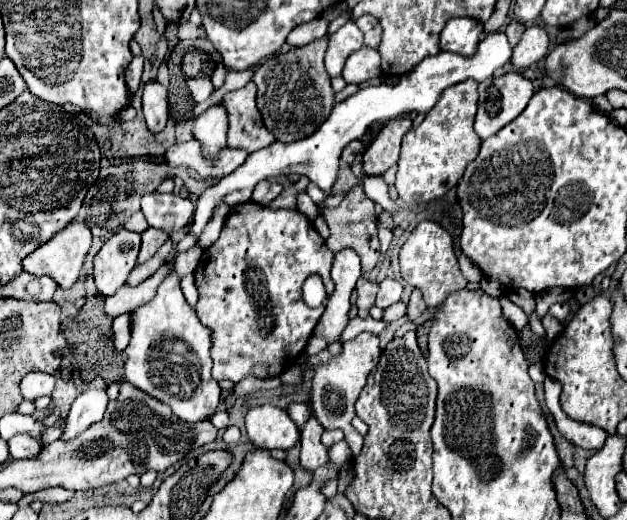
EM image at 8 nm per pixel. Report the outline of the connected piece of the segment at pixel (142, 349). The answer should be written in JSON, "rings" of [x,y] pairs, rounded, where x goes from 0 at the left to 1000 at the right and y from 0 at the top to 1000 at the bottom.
{"rings":[[[273,517],[247,571],[209,598],[209,660],[199,671],[196,727],[266,775],[285,806],[311,813],[343,794],[352,744],[337,721],[337,640],[295,579],[285,540],[289,533]]]}

